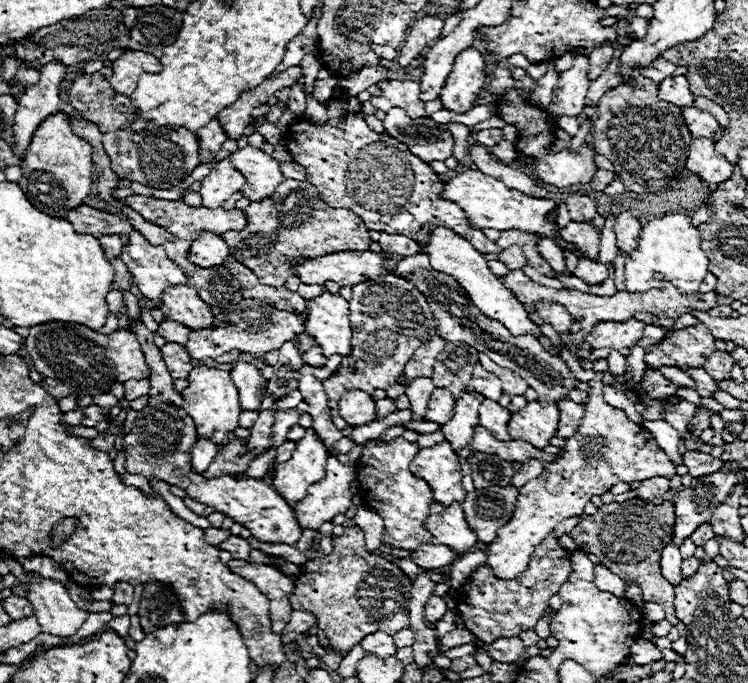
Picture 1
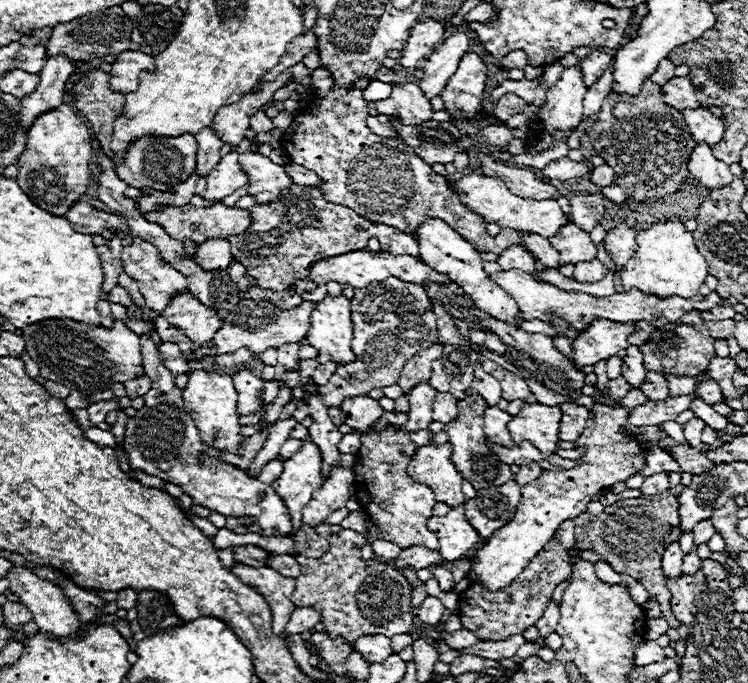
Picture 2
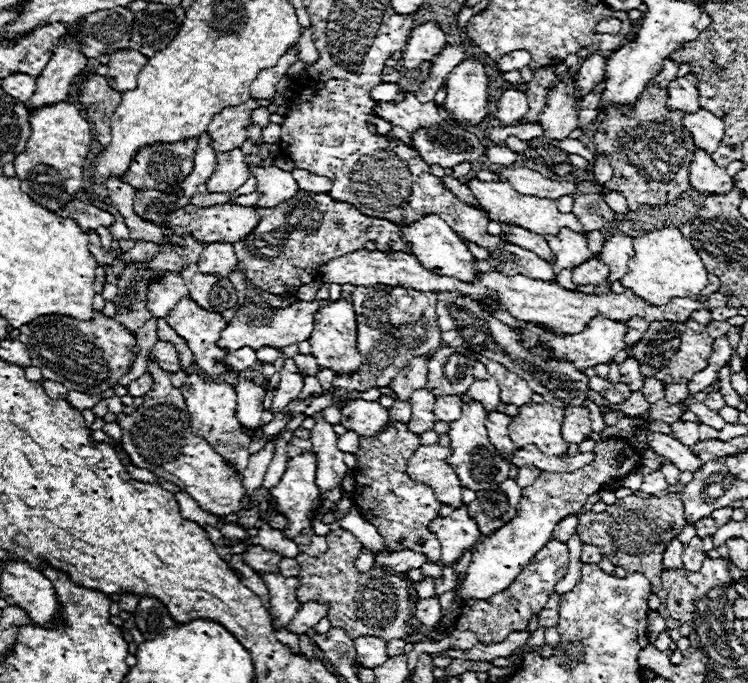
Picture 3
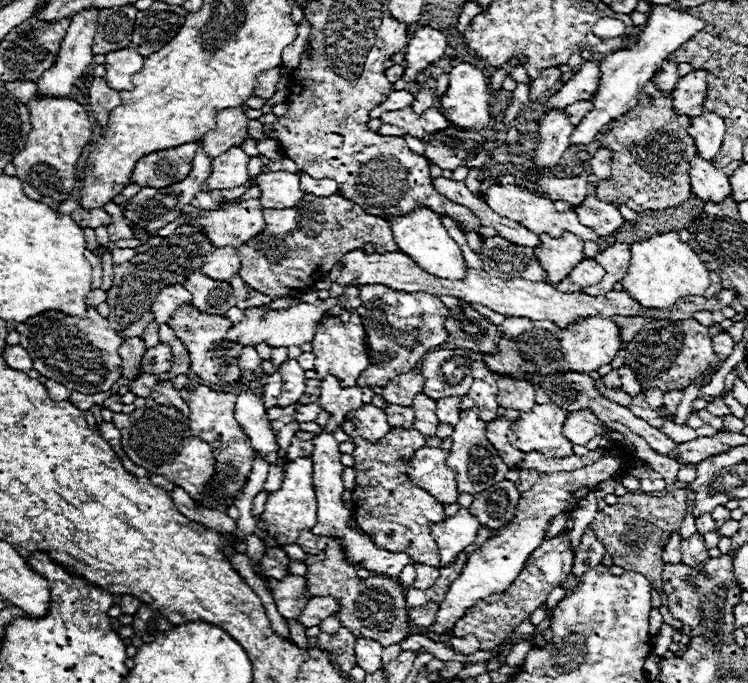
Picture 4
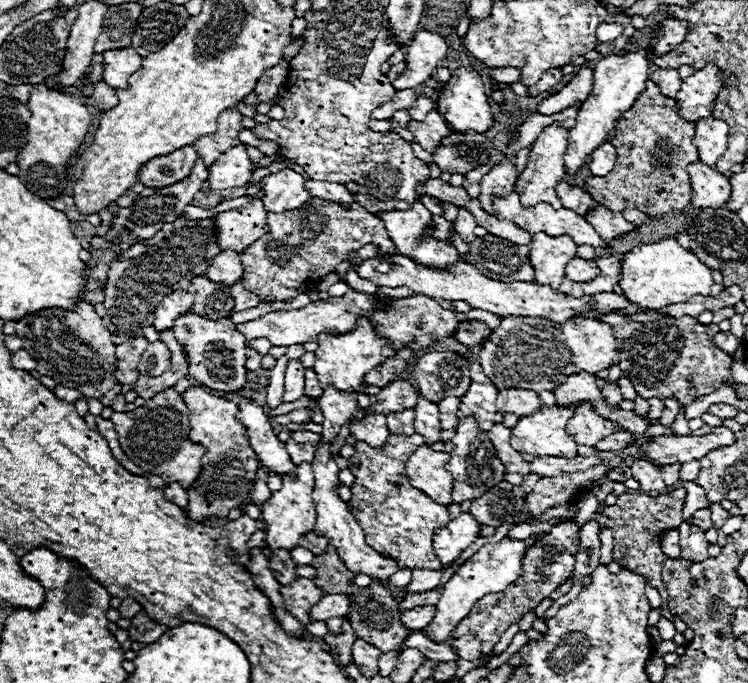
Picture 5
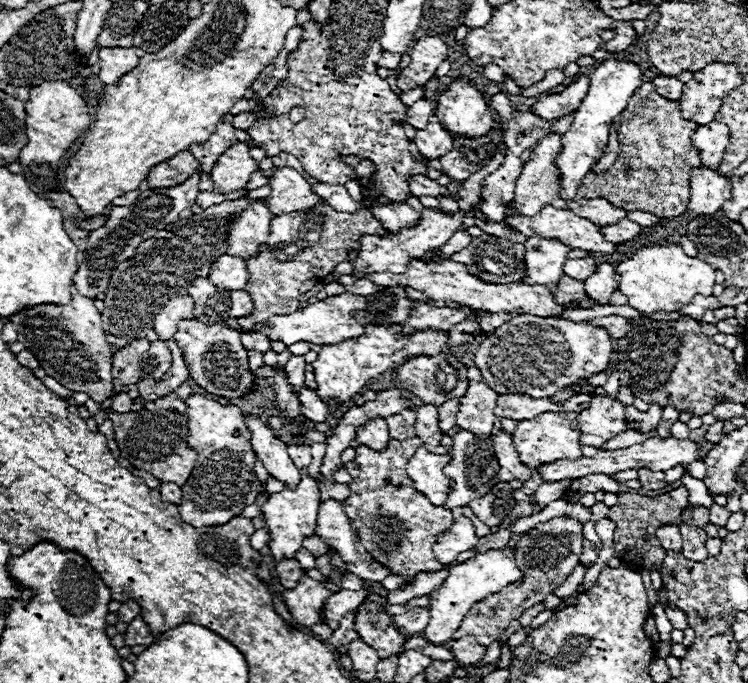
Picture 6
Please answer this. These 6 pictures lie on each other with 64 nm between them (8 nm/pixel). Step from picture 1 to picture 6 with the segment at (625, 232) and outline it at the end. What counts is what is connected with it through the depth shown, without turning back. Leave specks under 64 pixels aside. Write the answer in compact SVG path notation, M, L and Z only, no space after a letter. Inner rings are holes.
M604 262L598 266L598 272L594 276L590 276L588 280L584 280L584 288L586 294L600 306L610 304L610 296L614 290L618 290L618 280L620 276L616 276L614 266Z

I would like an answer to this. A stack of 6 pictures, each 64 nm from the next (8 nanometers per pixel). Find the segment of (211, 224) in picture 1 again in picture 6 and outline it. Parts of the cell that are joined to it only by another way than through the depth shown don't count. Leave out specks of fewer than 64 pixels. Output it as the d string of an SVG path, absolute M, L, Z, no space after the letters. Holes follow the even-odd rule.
M252 204L232 220L232 228L228 232L230 254L240 256L244 260L260 254L260 246L266 244L270 234L274 214L264 204Z

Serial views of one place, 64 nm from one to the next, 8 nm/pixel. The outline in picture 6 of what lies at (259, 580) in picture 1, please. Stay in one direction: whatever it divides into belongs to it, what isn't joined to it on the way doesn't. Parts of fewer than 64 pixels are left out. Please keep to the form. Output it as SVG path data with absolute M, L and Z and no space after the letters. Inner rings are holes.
M302 576L300 584L294 590L284 590L284 602L288 610L302 626L326 622L322 616L322 608L328 596L332 596L332 592L308 576Z

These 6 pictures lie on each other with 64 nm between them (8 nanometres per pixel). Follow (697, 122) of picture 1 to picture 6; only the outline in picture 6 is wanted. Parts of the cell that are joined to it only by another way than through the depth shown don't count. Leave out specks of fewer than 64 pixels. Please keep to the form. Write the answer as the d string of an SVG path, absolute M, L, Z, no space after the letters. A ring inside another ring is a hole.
M720 122L700 126L696 130L696 136L692 136L692 144L700 154L702 166L718 170L728 146L728 126Z

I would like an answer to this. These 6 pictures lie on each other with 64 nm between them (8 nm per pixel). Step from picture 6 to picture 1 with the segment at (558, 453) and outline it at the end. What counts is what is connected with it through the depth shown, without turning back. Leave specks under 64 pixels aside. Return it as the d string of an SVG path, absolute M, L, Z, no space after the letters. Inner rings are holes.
M542 400L528 402L526 408L512 414L508 422L508 432L514 440L524 440L538 450L550 446L550 438L556 436L560 420L560 410L556 404Z

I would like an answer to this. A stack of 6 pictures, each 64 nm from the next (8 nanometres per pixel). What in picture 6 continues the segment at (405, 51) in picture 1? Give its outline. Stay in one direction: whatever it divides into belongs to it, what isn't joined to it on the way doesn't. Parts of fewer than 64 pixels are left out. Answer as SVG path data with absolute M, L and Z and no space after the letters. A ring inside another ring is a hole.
M424 36L416 40L416 44L410 48L412 62L398 76L398 88L412 90L424 86L436 74L440 62L446 58L446 52L448 46L436 36Z

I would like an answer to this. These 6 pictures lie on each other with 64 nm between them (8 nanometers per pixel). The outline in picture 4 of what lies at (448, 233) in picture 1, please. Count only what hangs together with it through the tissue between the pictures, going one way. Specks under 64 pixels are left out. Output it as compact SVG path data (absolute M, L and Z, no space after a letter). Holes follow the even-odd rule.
M416 208L416 212L408 212L404 216L384 216L390 222L392 234L400 252L412 256L420 268L444 278L464 278L466 276L466 262L458 248L458 244L448 236L446 228L440 222L440 216L428 208Z

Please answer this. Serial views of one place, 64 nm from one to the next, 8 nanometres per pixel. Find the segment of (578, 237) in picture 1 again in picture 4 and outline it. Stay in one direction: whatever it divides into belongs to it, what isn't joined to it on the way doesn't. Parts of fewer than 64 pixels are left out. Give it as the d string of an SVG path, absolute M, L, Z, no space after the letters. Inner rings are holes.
M564 232L560 238L550 238L548 234L540 234L538 238L540 238L540 246L534 248L536 260L546 272L544 282L556 288L560 280L568 276L568 272L572 270L572 264L578 264L580 260L584 260L584 254L582 254L584 242L578 236L572 236L570 232Z

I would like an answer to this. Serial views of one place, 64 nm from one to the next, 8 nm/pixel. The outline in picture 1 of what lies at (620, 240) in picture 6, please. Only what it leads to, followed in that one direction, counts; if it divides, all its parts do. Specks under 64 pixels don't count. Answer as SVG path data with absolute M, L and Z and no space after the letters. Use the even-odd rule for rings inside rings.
M574 194L574 196L566 198L564 202L566 202L566 206L568 206L568 210L570 210L574 222L594 220L596 214L598 214L598 204L596 204L596 200L592 200L590 196Z

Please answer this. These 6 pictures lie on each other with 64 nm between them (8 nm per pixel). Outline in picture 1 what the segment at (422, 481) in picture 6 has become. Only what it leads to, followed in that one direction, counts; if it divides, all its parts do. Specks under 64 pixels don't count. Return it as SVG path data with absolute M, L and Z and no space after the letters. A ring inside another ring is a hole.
M440 442L436 446L420 448L410 464L410 472L416 478L426 480L434 492L434 500L442 506L452 502L464 502L466 492L460 484L460 458L454 454L450 442Z

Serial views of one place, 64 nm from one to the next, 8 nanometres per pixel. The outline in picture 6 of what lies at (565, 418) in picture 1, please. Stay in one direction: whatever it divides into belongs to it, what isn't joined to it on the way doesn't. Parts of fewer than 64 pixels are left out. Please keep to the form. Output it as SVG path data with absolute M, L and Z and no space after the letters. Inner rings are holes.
M594 396L590 408L578 412L576 428L582 432L580 444L602 450L610 438L628 430L624 404L608 396Z

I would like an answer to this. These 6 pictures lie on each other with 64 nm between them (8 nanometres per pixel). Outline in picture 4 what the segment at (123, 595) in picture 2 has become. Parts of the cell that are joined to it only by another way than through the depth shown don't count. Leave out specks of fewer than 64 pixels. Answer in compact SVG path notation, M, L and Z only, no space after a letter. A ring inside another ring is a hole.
M124 596L122 600L120 600L120 610L122 610L122 614L136 614L136 610L140 608L140 600L136 600L136 598L132 598L132 596Z

